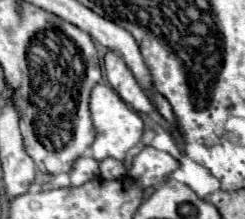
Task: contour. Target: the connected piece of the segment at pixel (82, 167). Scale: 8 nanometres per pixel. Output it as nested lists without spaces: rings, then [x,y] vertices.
[[[82,157],[76,161],[72,173],[70,173],[70,179],[72,179],[72,185],[84,185],[92,179],[98,179],[100,177],[100,169],[98,169],[98,161],[92,159],[92,157]]]

